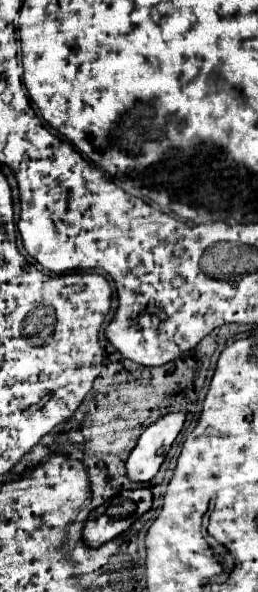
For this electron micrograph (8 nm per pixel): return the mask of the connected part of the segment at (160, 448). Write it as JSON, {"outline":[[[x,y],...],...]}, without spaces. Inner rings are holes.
{"outline":[[[172,413],[162,417],[158,423],[146,427],[126,461],[126,477],[130,481],[148,483],[158,473],[182,425],[184,413]]]}

